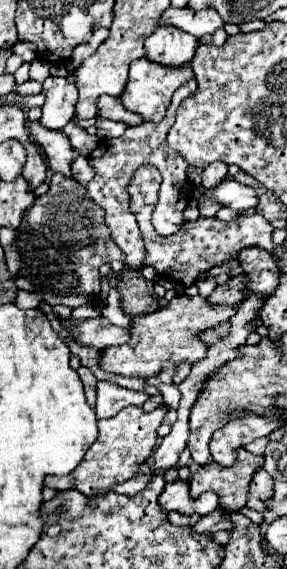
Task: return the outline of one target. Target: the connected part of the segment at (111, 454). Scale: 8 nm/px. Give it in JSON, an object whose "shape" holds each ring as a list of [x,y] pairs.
{"shape":[[[129,405],[111,419],[99,419],[99,437],[85,453],[83,463],[65,477],[47,475],[45,487],[51,487],[55,491],[79,489],[83,495],[97,497],[107,493],[113,485],[119,485],[131,479],[139,471],[139,465],[145,463],[145,459],[153,453],[157,445],[157,427],[161,425],[163,417],[165,417],[163,407],[157,407],[151,413],[145,413],[141,407]]]}

